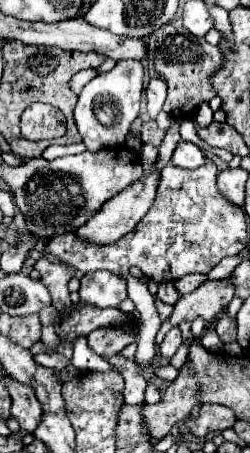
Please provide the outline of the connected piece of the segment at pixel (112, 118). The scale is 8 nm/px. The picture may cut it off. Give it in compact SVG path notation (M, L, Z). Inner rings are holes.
M128 59L128 61L118 61L112 71L96 75L82 89L74 109L74 119L82 143L90 153L102 151L104 147L118 147L124 143L132 121L138 117L140 111L142 81L144 81L144 69L140 61Z

